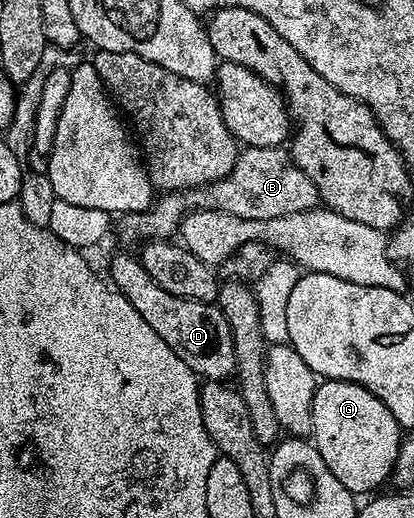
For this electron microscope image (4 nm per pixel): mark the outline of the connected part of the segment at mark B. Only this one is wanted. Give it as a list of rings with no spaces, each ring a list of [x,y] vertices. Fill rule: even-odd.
[[[283,146],[278,147],[244,147],[236,156],[236,164],[230,168],[228,175],[221,179],[215,179],[212,183],[206,183],[186,191],[170,191],[161,194],[155,200],[154,206],[146,211],[135,211],[133,215],[124,215],[120,223],[120,239],[124,243],[143,244],[149,239],[168,239],[179,228],[180,220],[189,211],[203,209],[205,211],[221,211],[230,213],[234,217],[246,217],[247,219],[269,219],[270,217],[286,217],[290,213],[302,213],[303,211],[317,210],[320,203],[318,189],[314,189],[314,181],[298,169],[298,165],[292,162],[292,156]]]

